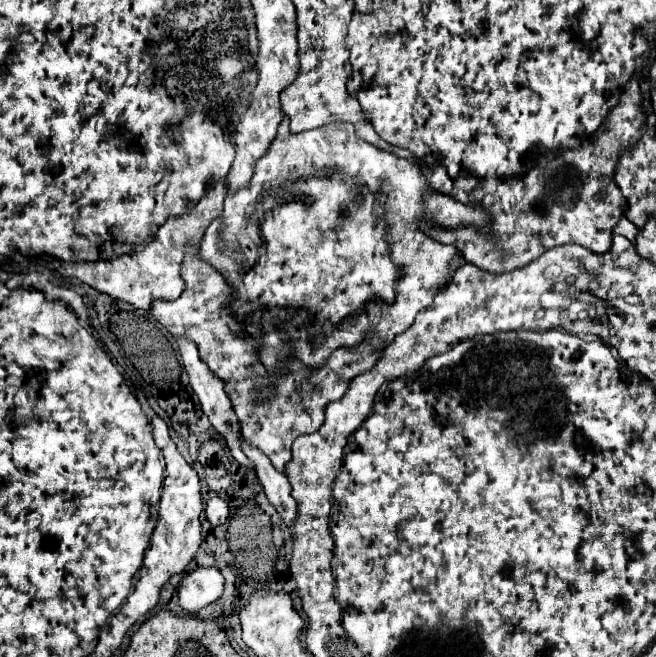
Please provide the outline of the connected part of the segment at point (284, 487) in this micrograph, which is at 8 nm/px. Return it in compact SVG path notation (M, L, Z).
M242 440L242 452L254 462L256 466L256 474L260 484L264 486L264 492L268 496L268 500L274 504L274 508L280 512L282 520L290 526L292 520L296 518L296 502L290 496L290 482L286 478L286 474L278 472L272 462L268 460L266 454L262 454L260 450L256 450L252 444L248 444L246 440Z

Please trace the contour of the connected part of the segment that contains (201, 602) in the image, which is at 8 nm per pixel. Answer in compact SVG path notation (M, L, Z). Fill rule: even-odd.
M214 566L198 568L180 580L178 586L180 606L188 614L196 614L200 608L218 600L222 596L222 588L224 588L224 576L220 574L218 568Z

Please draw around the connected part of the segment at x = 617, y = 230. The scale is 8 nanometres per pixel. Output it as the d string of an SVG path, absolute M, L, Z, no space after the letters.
M620 218L620 222L614 226L614 234L620 234L620 236L626 236L632 244L636 244L636 234L638 234L638 228L628 220L628 218Z

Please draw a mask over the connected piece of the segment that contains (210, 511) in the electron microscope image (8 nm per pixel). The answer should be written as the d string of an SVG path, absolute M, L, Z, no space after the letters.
M218 496L206 500L206 510L204 510L204 512L206 512L206 518L208 518L208 522L210 522L212 526L224 524L226 518L228 518L228 514L230 514L228 502L222 500L222 498L218 498Z

